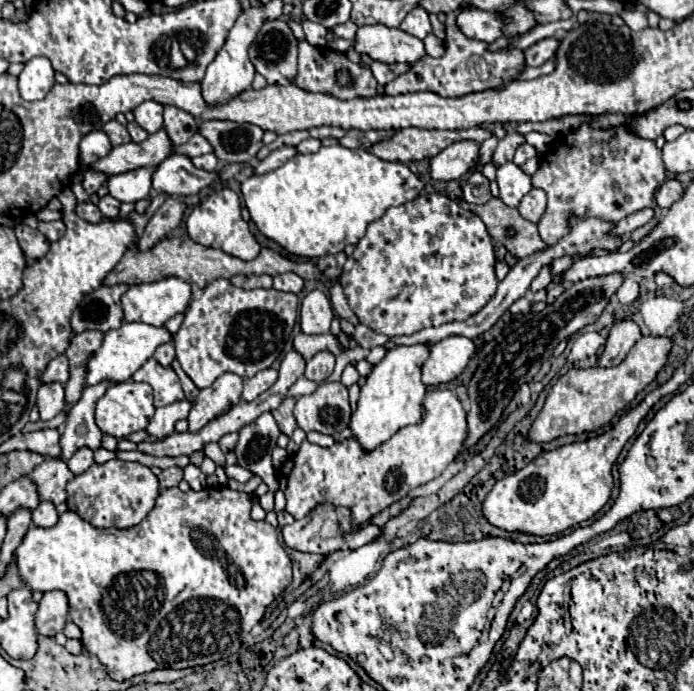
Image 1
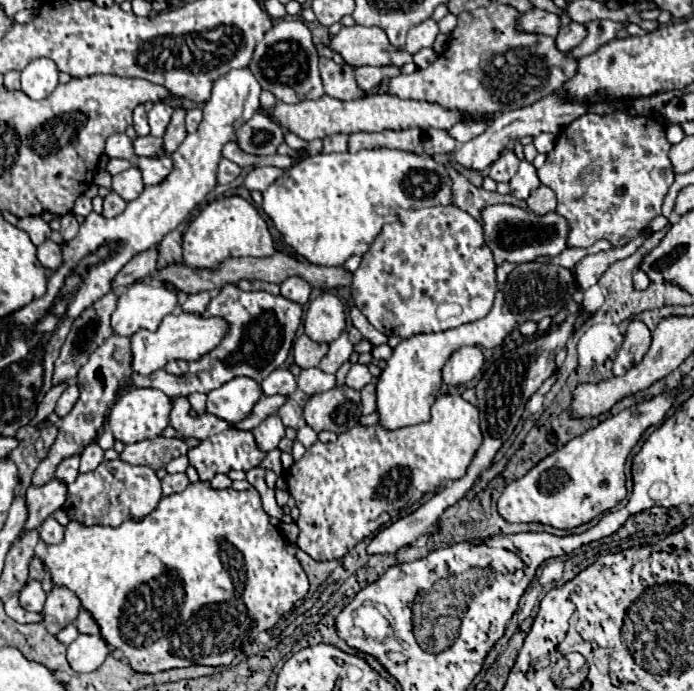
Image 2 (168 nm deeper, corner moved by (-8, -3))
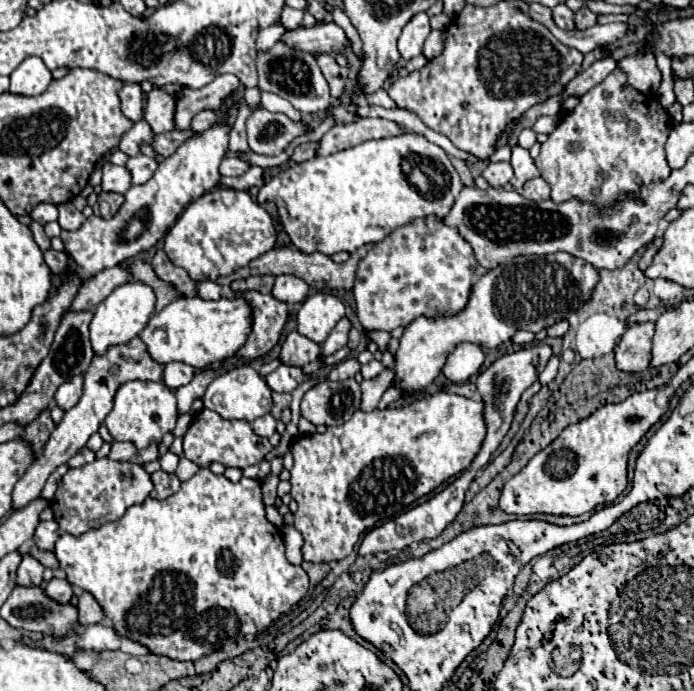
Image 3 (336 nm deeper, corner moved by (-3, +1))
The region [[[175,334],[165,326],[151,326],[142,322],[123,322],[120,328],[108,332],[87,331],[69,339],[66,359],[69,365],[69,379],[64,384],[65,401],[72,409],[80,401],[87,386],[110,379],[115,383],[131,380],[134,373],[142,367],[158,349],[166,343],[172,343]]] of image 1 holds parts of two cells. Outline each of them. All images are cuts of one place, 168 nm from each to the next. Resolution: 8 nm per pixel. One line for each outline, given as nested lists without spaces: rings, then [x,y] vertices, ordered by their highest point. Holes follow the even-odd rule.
[[[123,322],[120,328],[104,333],[104,341],[92,357],[88,359],[86,384],[93,386],[97,382],[110,379],[115,383],[131,380],[134,373],[142,367],[158,349],[166,343],[172,343],[175,334],[165,326],[151,326],[142,322]]]
[[[100,331],[83,332],[69,339],[65,353],[69,365],[69,379],[64,384],[65,401],[68,408],[72,409],[80,401],[83,391],[87,388],[88,359],[101,348],[103,341],[104,333]]]

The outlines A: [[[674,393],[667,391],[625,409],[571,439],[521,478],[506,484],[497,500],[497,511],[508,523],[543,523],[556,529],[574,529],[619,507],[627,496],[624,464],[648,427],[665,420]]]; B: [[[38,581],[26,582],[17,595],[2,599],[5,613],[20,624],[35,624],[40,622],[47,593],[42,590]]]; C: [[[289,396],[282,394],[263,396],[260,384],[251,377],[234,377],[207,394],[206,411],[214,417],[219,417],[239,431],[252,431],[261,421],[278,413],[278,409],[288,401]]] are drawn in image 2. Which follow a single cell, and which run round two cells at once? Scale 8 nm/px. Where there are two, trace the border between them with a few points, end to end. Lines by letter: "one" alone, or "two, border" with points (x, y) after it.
A: one
B: two, border (18, 594), (18, 602), (23, 608), (40, 614)
C: two, border (262, 396), (253, 404), (253, 407), (241, 420), (231, 424)

